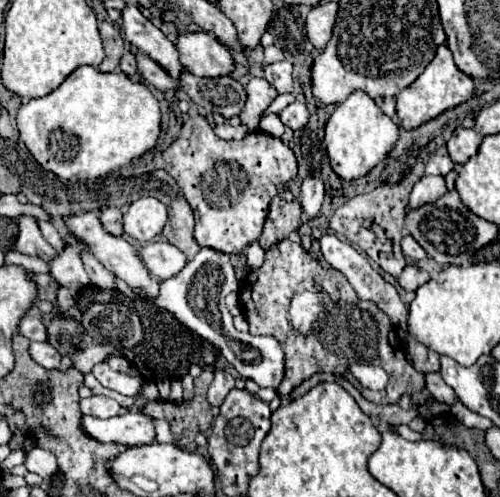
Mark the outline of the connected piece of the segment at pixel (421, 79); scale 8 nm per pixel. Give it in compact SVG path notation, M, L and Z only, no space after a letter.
M441 45L435 53L435 59L427 65L427 69L397 95L397 117L401 119L401 127L405 131L413 131L423 123L435 119L443 111L465 103L467 99L471 99L473 87L475 87L475 81L457 69L451 51L445 45Z

